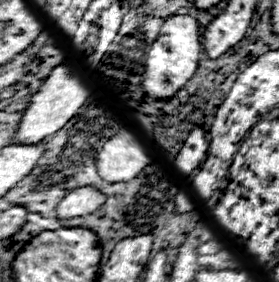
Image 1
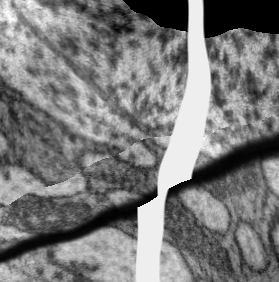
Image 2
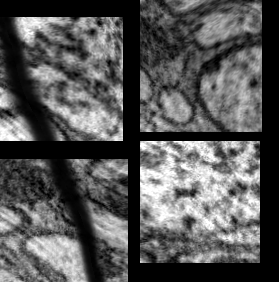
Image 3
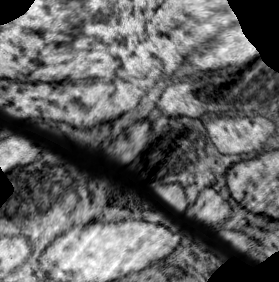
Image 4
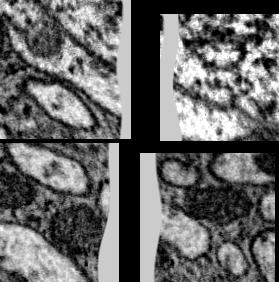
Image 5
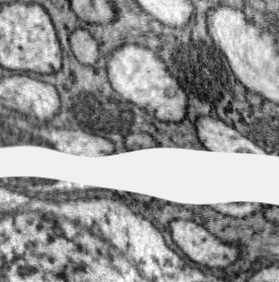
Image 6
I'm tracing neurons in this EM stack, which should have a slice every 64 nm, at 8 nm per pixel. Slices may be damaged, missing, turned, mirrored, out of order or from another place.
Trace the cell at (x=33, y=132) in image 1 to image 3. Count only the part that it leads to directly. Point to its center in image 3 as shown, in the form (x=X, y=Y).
(x=76, y=269)

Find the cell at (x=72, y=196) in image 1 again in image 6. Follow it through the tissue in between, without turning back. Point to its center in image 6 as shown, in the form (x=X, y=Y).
(x=86, y=48)

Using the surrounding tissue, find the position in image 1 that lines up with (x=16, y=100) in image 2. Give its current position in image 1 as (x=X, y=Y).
(x=239, y=69)

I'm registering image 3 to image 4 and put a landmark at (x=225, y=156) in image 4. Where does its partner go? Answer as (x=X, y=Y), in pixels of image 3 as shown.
(x=198, y=56)

